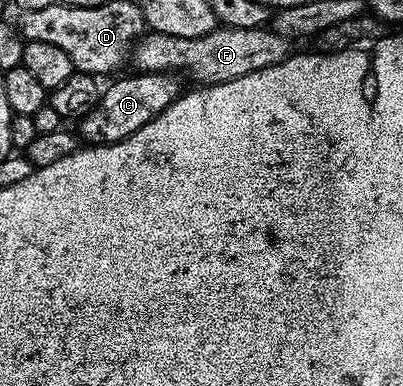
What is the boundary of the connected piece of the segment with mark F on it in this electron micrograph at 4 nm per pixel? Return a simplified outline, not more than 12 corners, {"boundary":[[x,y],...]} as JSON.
{"boundary":[[216,27],[197,39],[148,32],[140,73],[204,86],[265,71],[292,42],[262,29]]}

